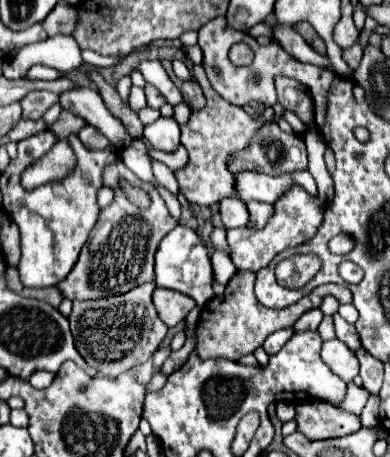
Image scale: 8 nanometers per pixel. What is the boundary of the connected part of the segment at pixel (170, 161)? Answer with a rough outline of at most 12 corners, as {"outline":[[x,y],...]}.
{"outline":[[144,139],[150,157],[178,171],[188,165],[188,153],[182,145],[176,153],[164,153]]}

